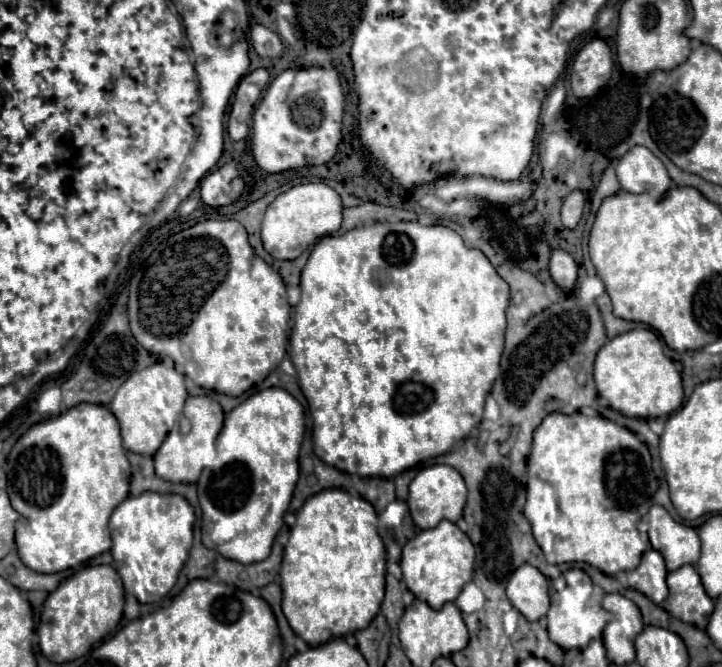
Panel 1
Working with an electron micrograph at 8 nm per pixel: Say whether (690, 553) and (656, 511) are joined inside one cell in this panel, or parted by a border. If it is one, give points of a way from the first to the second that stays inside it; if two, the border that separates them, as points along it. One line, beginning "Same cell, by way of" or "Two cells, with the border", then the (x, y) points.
Same cell, by way of (688, 551), (679, 547), (658, 524)

